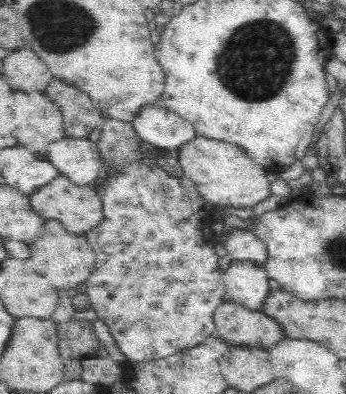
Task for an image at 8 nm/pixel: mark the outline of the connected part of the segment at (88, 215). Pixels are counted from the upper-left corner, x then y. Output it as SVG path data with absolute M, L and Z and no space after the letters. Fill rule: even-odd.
M58 175L52 182L28 195L31 207L45 219L60 221L68 232L85 234L102 220L102 202L91 185L78 186L67 176Z

